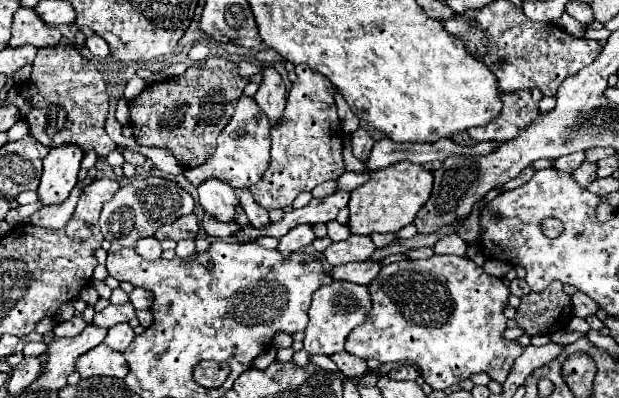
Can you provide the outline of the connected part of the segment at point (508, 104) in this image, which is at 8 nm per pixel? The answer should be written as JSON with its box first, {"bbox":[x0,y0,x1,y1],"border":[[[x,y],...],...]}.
{"bbox":[452,88,540,146],"border":[[[528,88],[520,92],[500,92],[500,100],[502,100],[502,110],[500,116],[496,116],[496,120],[480,128],[470,128],[460,136],[452,136],[452,142],[460,146],[474,146],[484,140],[506,142],[512,140],[540,114],[538,106],[532,100],[532,92]]]}

